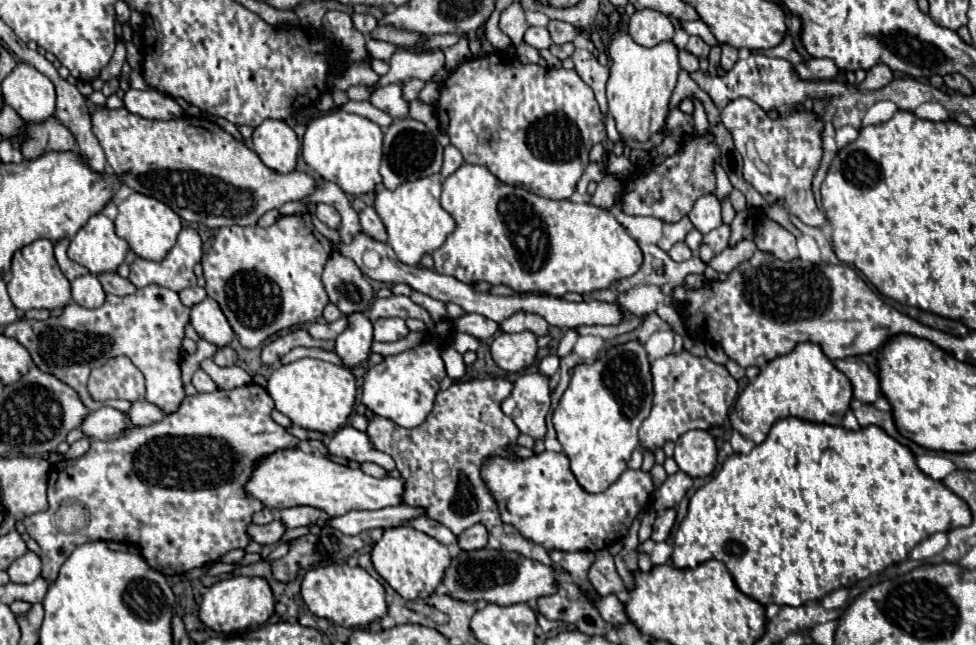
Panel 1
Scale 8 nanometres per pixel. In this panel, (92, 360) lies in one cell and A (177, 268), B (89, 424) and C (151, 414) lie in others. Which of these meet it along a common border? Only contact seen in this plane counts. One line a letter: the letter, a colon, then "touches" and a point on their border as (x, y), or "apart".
A: touches (160, 285)
B: touches (108, 406)
C: touches (155, 406)

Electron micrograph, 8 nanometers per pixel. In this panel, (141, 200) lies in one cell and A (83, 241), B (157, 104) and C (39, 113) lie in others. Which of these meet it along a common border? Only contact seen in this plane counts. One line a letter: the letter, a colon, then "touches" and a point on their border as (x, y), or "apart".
A: touches (117, 234)
B: apart
C: apart

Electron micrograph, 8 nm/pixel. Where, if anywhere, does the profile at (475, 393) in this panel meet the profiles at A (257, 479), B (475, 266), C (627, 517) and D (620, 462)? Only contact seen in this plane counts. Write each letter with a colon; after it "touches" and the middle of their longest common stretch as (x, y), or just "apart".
A: touches (404, 486)
B: apart
C: touches (498, 507)
D: apart

